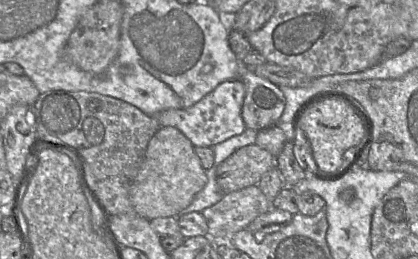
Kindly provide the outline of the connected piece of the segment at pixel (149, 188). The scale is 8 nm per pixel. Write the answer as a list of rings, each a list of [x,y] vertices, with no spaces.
[[[166,126],[149,141],[142,165],[130,186],[129,197],[136,213],[143,218],[178,217],[206,183],[206,171],[191,141],[177,128]]]

